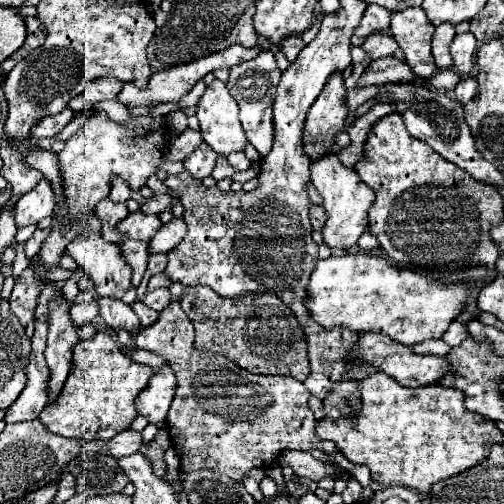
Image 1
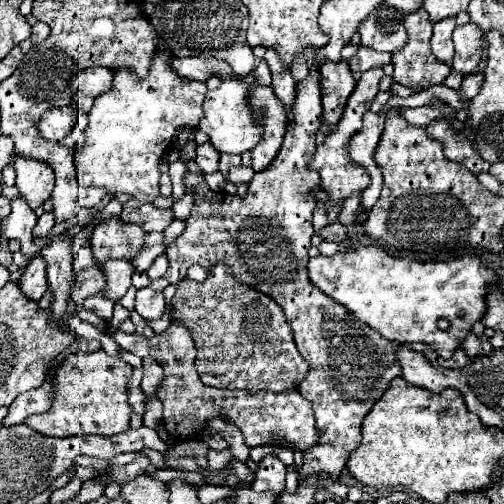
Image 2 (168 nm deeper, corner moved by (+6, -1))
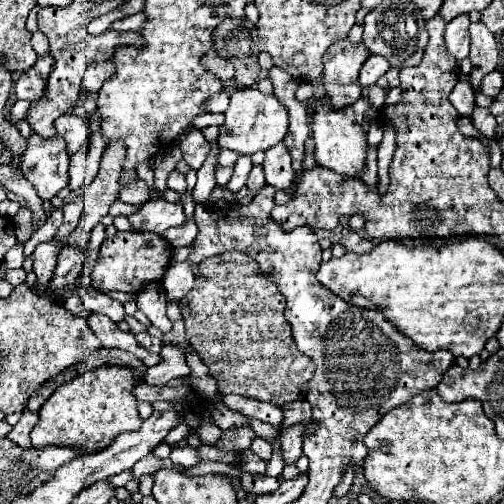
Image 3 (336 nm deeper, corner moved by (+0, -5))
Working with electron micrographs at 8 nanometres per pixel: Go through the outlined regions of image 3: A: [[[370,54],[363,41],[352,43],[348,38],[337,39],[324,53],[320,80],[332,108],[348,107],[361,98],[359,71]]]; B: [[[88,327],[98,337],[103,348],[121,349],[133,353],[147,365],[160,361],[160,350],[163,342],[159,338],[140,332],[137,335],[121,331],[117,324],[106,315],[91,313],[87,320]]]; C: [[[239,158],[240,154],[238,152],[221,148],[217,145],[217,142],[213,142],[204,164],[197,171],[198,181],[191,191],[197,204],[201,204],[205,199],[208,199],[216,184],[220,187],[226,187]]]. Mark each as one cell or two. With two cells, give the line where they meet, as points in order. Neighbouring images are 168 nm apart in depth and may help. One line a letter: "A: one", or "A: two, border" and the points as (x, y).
A: one
B: two, border (135, 335), (135, 341), (139, 345), (150, 352), (158, 354)
C: two, border (220, 147), (214, 169), (216, 183)

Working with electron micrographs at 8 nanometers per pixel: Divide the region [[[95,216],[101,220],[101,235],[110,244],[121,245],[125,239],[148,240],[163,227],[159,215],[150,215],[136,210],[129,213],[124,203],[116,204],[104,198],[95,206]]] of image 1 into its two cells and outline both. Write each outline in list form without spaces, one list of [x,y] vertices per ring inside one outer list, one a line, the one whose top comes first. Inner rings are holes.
[[[104,198],[95,206],[95,216],[101,220],[101,235],[104,241],[110,241],[110,244],[121,245],[126,235],[122,235],[117,229],[117,224],[120,223],[126,216],[129,210],[124,203],[116,204],[110,198]]]
[[[141,210],[128,213],[128,216],[117,224],[118,231],[126,235],[127,239],[144,241],[152,239],[162,227],[163,223],[159,215],[145,214]]]

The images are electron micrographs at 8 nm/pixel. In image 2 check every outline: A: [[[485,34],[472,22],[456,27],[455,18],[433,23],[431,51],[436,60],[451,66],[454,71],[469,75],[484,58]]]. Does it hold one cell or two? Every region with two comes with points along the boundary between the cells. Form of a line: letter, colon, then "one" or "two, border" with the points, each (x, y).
A: two, border (455, 26), (451, 35), (454, 49), (451, 65)

